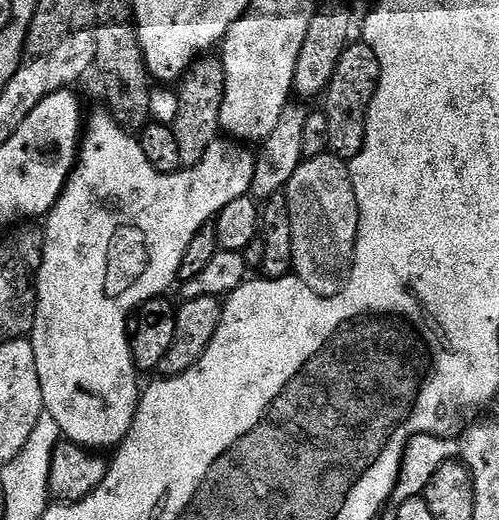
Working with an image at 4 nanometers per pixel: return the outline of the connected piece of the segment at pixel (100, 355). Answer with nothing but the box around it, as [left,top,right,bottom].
[31,110,257,453]

